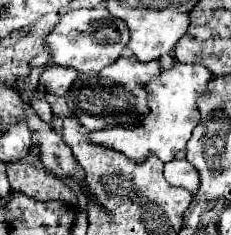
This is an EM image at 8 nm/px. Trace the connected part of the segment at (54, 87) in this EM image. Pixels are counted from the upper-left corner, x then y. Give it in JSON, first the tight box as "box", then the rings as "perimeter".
{"box":[39,66,77,96],"perimeter":[[[49,66],[41,72],[39,84],[43,84],[45,94],[53,96],[65,96],[71,88],[73,80],[77,78],[77,72],[73,68],[61,68],[61,66]]]}

